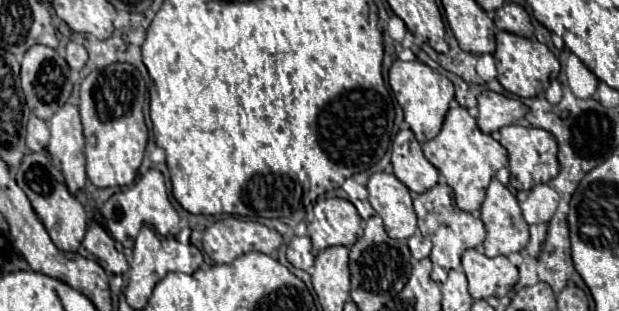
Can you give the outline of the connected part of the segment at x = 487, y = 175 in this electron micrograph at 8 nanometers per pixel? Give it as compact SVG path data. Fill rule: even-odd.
M462 106L448 110L440 134L424 142L422 152L426 160L446 178L446 182L454 190L456 206L464 212L476 212L480 208L492 176L504 166L504 162L508 164L506 150L500 146L500 142L490 134L480 132L476 120Z

